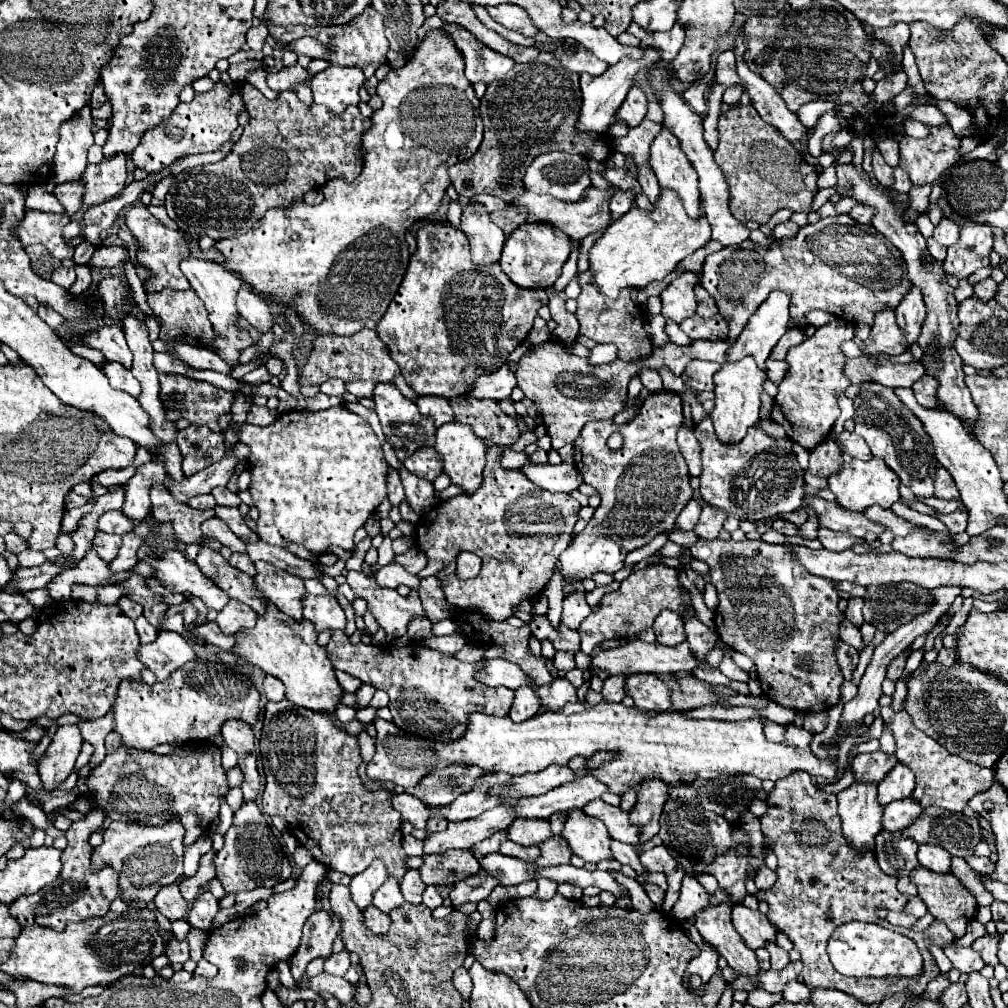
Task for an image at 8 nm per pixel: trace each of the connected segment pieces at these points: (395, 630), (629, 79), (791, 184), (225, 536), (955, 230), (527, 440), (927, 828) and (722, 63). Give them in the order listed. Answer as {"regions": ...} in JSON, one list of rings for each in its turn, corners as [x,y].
{"regions":[[[[347,572],[347,584],[355,590],[357,598],[367,600],[375,620],[387,632],[387,642],[405,644],[407,624],[417,616],[427,618],[419,596],[403,598],[397,590],[379,588],[379,584],[367,578],[363,572]]],[[[637,46],[641,50],[641,58],[633,60],[633,58],[623,58],[617,64],[609,66],[607,72],[603,72],[601,76],[593,76],[589,80],[585,80],[585,76],[581,76],[581,92],[583,92],[583,106],[581,106],[581,114],[577,120],[577,128],[583,132],[607,132],[609,124],[615,122],[615,114],[621,108],[629,88],[633,86],[635,74],[641,68],[649,68],[651,64],[661,60],[661,52],[653,46]]],[[[733,106],[727,112],[721,112],[719,116],[719,146],[713,152],[715,162],[719,164],[731,196],[731,214],[735,214],[739,220],[753,218],[759,224],[767,224],[769,216],[779,208],[791,208],[793,212],[811,212],[811,202],[819,190],[817,178],[819,172],[813,164],[807,164],[805,160],[791,162],[791,146],[781,136],[777,128],[771,128],[771,124],[763,122],[761,116],[755,112],[753,106]]],[[[217,516],[215,518],[211,518],[211,520],[205,520],[203,524],[201,524],[201,530],[203,530],[203,534],[205,536],[211,536],[211,538],[215,538],[215,540],[219,540],[223,546],[227,546],[227,548],[231,548],[231,550],[245,550],[245,542],[241,540],[241,538],[237,538],[233,532],[231,532],[231,528],[223,522],[223,520],[219,520]]],[[[941,218],[941,222],[935,226],[933,238],[943,246],[955,244],[959,240],[959,224],[949,220],[949,218]]],[[[525,432],[522,433],[517,442],[512,444],[509,448],[515,450],[516,452],[523,452],[526,446],[535,443],[536,440],[537,437],[533,432]]],[[[925,808],[923,816],[903,830],[903,836],[913,838],[917,844],[937,844],[949,854],[961,858],[969,858],[973,854],[973,838],[983,840],[977,818],[941,808]]],[[[725,50],[717,56],[715,80],[719,84],[725,84],[725,86],[739,84],[739,78],[737,78],[737,72],[735,72],[735,54],[731,50]]]]}

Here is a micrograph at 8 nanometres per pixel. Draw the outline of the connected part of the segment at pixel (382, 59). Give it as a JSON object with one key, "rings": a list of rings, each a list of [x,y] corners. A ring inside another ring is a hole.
{"rings":[[[367,6],[363,14],[355,16],[349,24],[345,26],[323,26],[323,28],[313,28],[301,25],[279,26],[273,22],[273,26],[265,20],[263,16],[263,24],[269,28],[269,34],[281,42],[291,42],[305,36],[319,38],[323,40],[329,48],[331,48],[331,56],[327,56],[327,62],[335,64],[335,66],[359,66],[365,72],[365,78],[371,78],[375,74],[375,70],[387,62],[387,50],[389,50],[389,42],[385,38],[385,24],[383,24],[383,16],[379,16],[379,12],[373,6]]]}

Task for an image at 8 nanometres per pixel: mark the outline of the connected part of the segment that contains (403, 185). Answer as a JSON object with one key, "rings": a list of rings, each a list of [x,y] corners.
{"rings":[[[435,30],[421,40],[411,60],[403,68],[391,70],[387,78],[379,82],[377,94],[381,96],[383,106],[373,112],[373,126],[361,134],[363,172],[353,182],[347,182],[341,176],[333,178],[323,186],[325,200],[321,204],[295,204],[287,212],[267,210],[247,234],[215,244],[225,254],[225,268],[229,272],[239,274],[271,302],[293,308],[309,326],[323,334],[333,332],[349,336],[379,324],[409,264],[409,248],[403,238],[405,232],[415,220],[437,212],[441,198],[451,184],[447,168],[461,158],[471,158],[483,140],[479,100],[471,82],[465,78],[463,54],[443,30]]]}

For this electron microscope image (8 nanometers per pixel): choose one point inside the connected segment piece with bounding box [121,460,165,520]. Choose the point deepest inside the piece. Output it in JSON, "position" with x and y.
{"position":[137,505]}

